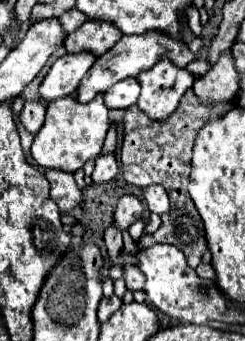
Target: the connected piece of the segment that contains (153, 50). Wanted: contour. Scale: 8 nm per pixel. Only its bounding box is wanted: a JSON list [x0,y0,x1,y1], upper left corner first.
[77,31,197,103]

